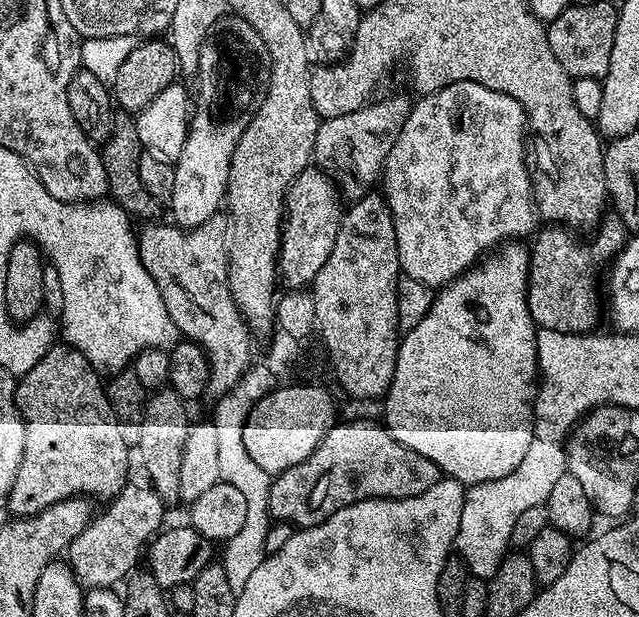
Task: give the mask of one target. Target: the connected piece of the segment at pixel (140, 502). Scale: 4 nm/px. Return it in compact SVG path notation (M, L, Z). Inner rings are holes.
M127 484L116 497L110 498L106 502L107 510L100 517L98 514L91 524L83 530L83 533L71 541L71 547L67 550L65 557L80 585L87 589L110 589L118 586L118 581L120 580L120 584L138 566L135 565L138 561L140 564L145 550L150 546L156 534L164 528L163 509L165 509L165 503L154 489L146 484L143 485Z

